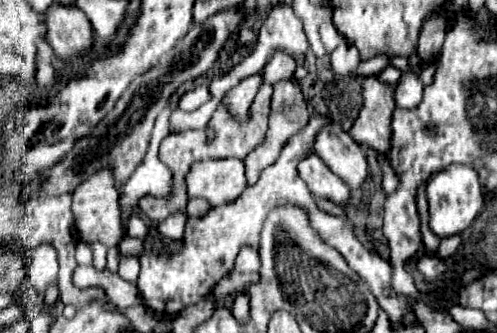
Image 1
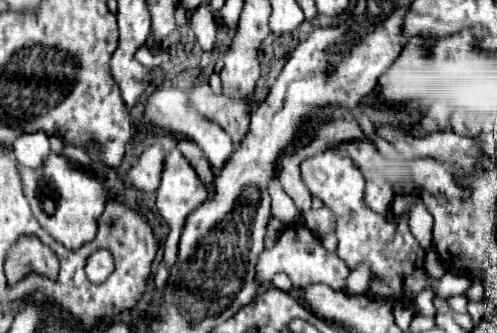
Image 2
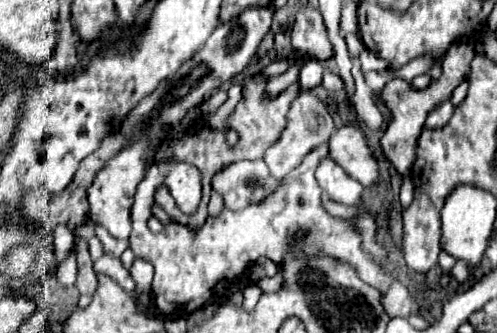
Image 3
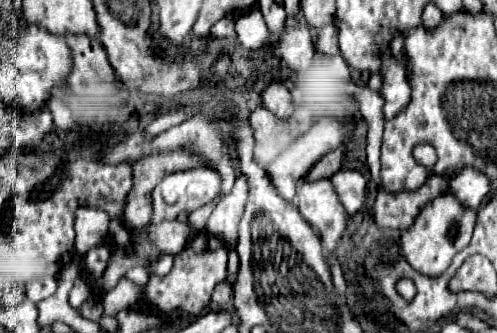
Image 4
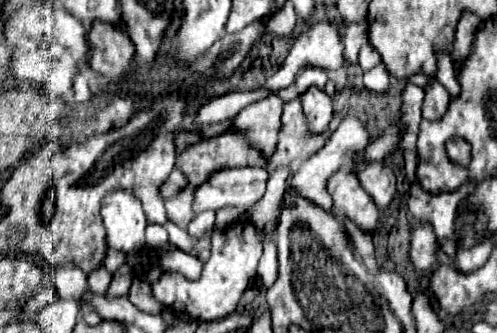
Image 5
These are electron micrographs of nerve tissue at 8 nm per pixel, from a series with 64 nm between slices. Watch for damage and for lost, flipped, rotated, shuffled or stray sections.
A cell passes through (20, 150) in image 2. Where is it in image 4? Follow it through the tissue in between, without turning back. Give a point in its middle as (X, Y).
(471, 187)

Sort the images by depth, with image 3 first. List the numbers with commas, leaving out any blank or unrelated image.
3, 1, 5, 4, 2

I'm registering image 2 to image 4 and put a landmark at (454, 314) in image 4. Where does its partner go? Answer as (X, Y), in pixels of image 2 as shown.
(48, 288)

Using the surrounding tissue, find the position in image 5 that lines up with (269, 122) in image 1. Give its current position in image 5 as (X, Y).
(296, 134)

